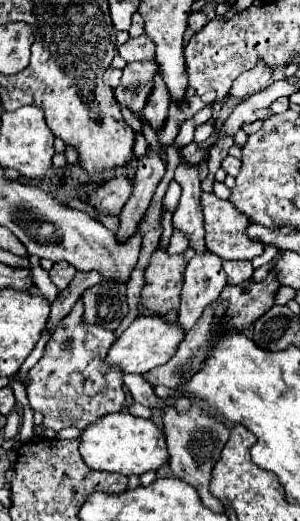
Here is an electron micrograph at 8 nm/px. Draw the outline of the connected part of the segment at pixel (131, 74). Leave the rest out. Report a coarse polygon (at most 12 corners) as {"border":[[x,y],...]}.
{"border":[[156,61],[124,67],[114,95],[136,115],[142,113],[152,89]]}

